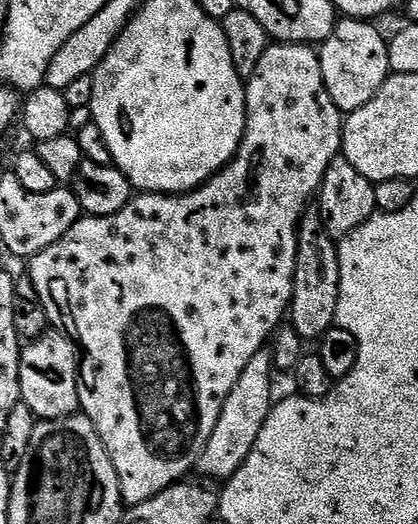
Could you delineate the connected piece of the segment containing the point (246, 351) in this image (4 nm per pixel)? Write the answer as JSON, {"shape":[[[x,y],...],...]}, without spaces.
{"shape":[[[274,42],[263,53],[263,57],[259,57],[259,65],[255,65],[255,73],[251,73],[244,89],[245,132],[237,144],[235,157],[221,168],[219,174],[212,175],[194,191],[180,195],[141,193],[111,217],[82,217],[75,225],[71,225],[71,229],[67,229],[67,233],[63,233],[63,237],[59,237],[59,241],[55,241],[55,245],[43,249],[27,263],[27,278],[35,285],[35,293],[39,293],[39,301],[47,313],[50,328],[68,335],[79,348],[77,392],[81,398],[80,410],[89,418],[91,425],[95,425],[97,435],[115,465],[122,504],[129,507],[163,493],[174,483],[182,482],[188,476],[185,474],[196,468],[207,441],[211,441],[211,433],[215,433],[223,405],[231,389],[235,389],[235,381],[239,381],[251,357],[255,357],[255,353],[263,350],[272,340],[274,331],[286,318],[289,302],[293,299],[297,227],[303,212],[310,206],[309,198],[312,195],[314,198],[321,190],[327,165],[331,165],[331,161],[342,154],[343,113],[327,93],[321,76],[321,56],[312,46]]]}

